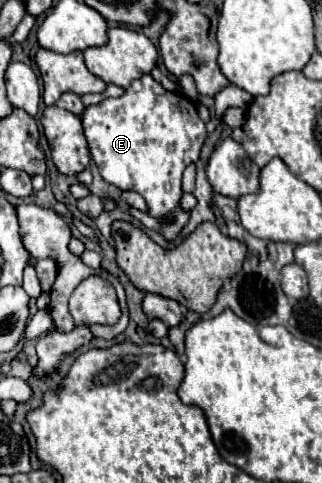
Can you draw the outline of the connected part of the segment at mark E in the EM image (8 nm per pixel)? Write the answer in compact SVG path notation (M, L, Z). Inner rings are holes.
M144 74L142 78L134 80L132 86L126 90L124 96L120 98L104 98L100 104L84 108L82 114L82 126L84 126L84 136L88 140L90 156L96 162L100 176L108 182L114 184L120 190L134 190L138 192L148 208L150 216L162 218L168 212L176 212L176 222L164 224L162 234L166 240L174 240L182 226L188 222L188 212L178 210L178 202L182 198L182 172L188 164L196 162L202 150L202 144L206 140L206 124L200 120L196 112L196 104L182 96L180 92L170 92L164 90L150 74Z

